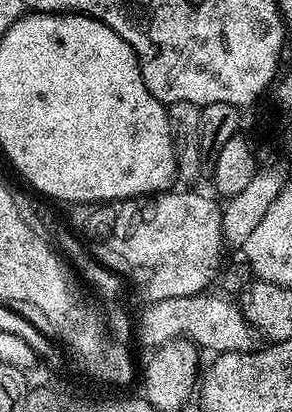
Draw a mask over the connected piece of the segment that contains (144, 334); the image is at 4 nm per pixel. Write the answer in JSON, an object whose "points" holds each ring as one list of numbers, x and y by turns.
{"points":[[221,294,195,295,193,297,170,297,148,303,135,326,135,338,141,345,156,349,175,338,189,338,200,349,212,353,225,351,249,351,256,347,256,331,251,329,241,313,238,303]]}

